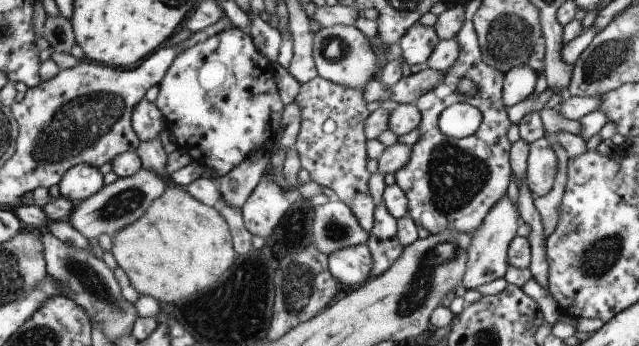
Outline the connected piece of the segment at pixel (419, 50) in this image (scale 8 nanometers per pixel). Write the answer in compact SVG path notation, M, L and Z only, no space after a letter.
M417 22L403 38L399 45L403 58L410 65L425 66L428 59L432 57L440 36L434 26L425 26Z

